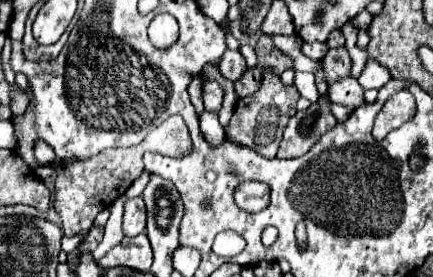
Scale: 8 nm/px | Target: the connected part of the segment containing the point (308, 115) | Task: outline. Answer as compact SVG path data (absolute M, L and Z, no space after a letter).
M325 94L323 102L313 102L307 110L299 110L285 128L277 158L297 158L305 154L329 128L333 128L337 118L329 110L331 104L333 102Z

